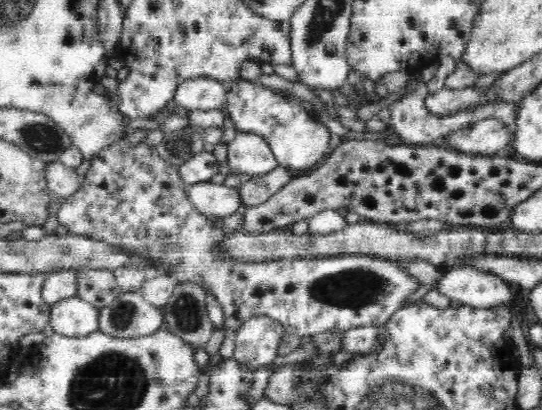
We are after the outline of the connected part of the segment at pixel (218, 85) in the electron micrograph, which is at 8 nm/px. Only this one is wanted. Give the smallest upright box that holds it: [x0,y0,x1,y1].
[174,77,228,111]

